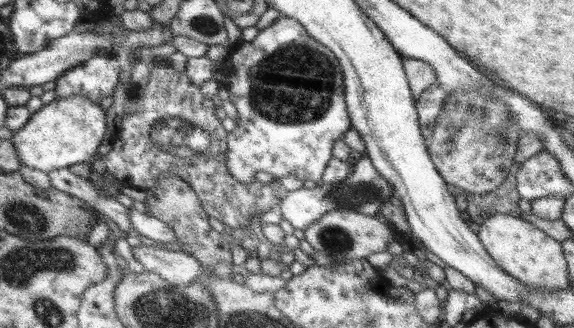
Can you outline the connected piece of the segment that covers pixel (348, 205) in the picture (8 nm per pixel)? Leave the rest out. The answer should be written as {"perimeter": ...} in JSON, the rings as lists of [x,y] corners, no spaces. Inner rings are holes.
{"perimeter":[[[363,155],[352,166],[352,172],[346,179],[314,188],[303,186],[298,190],[284,192],[277,209],[281,217],[288,221],[289,226],[304,230],[333,209],[357,211],[364,215],[378,215],[381,205],[392,196],[394,196],[392,186],[376,171],[371,159]]]}

